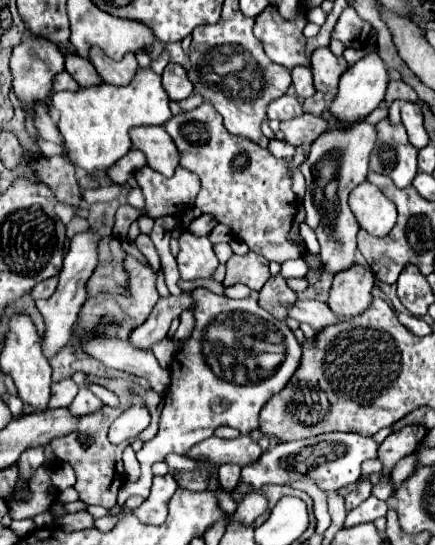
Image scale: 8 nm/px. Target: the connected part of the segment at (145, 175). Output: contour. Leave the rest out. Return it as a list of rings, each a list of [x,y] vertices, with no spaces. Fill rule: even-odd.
[[[142,167],[136,171],[136,181],[146,199],[144,211],[152,219],[192,209],[200,191],[198,175],[184,167],[178,167],[172,177],[164,177],[150,167]]]

